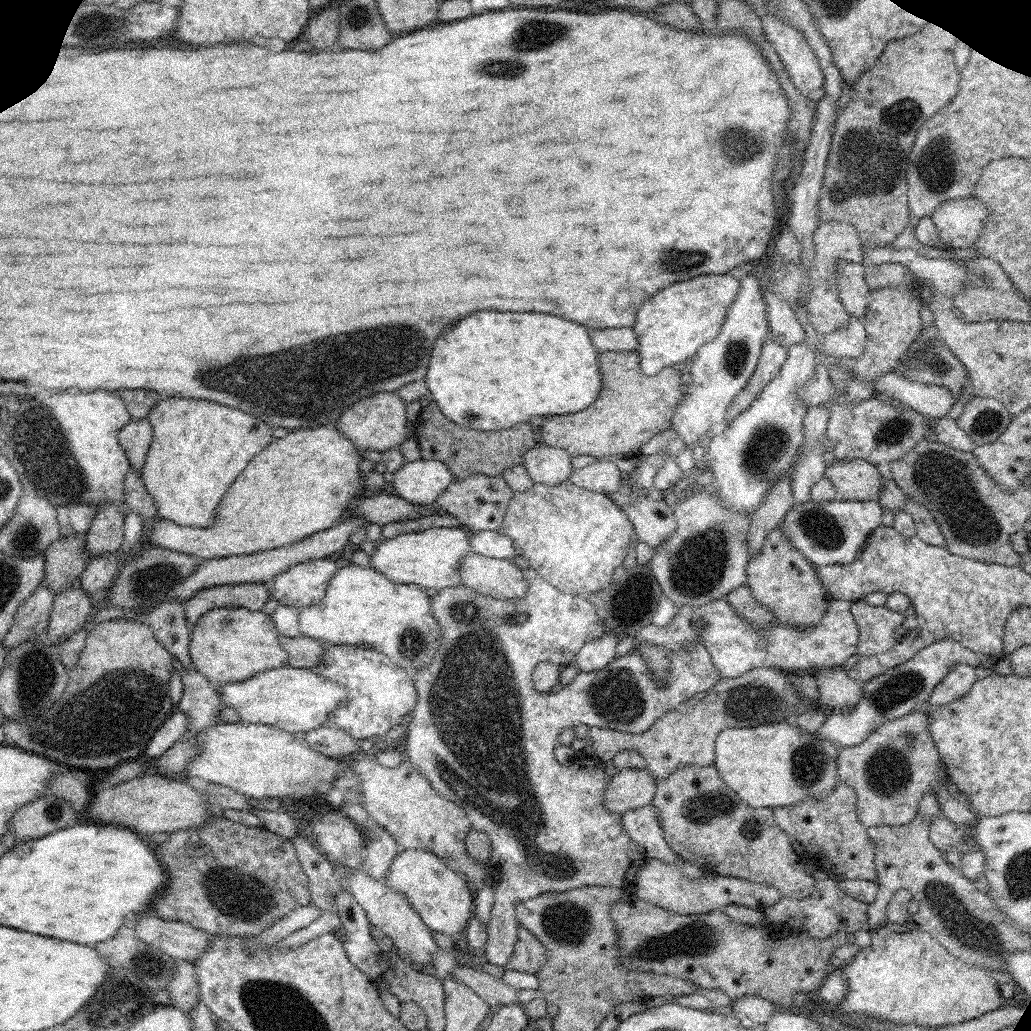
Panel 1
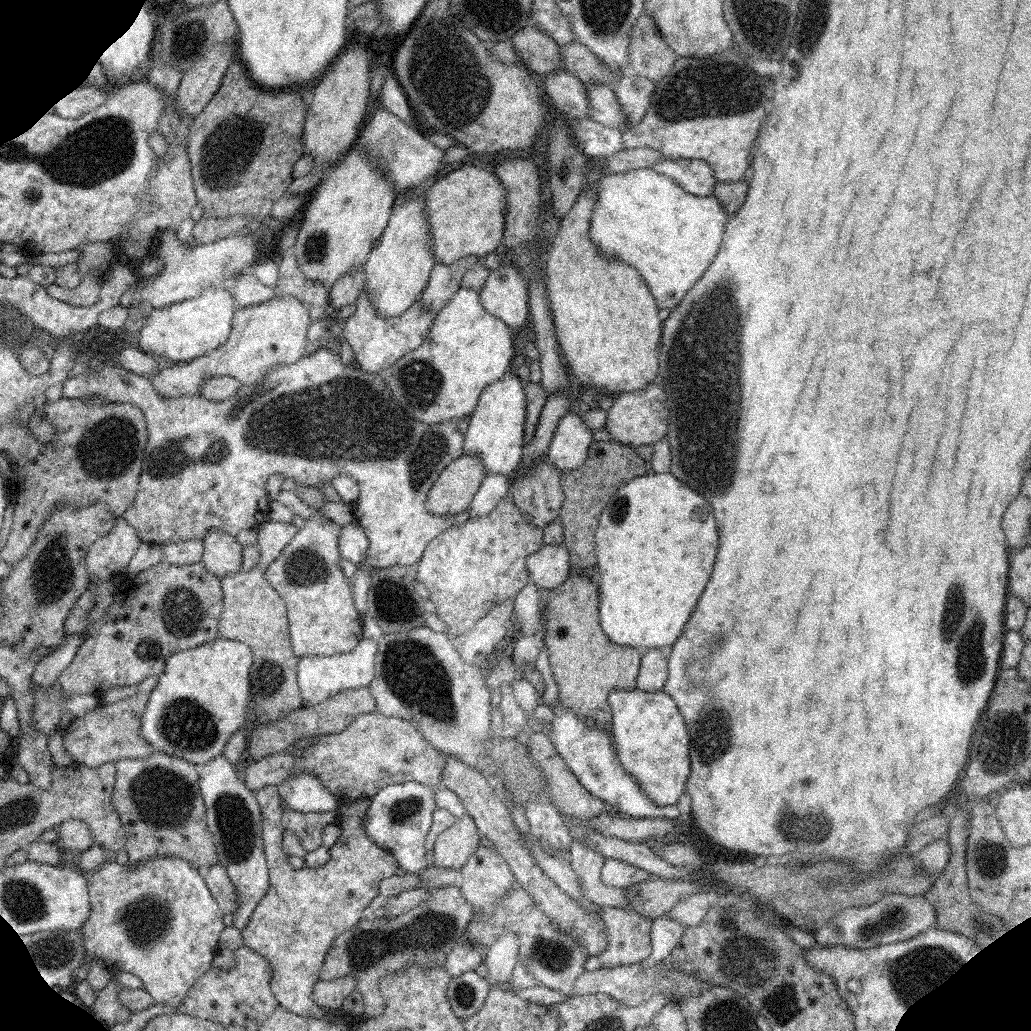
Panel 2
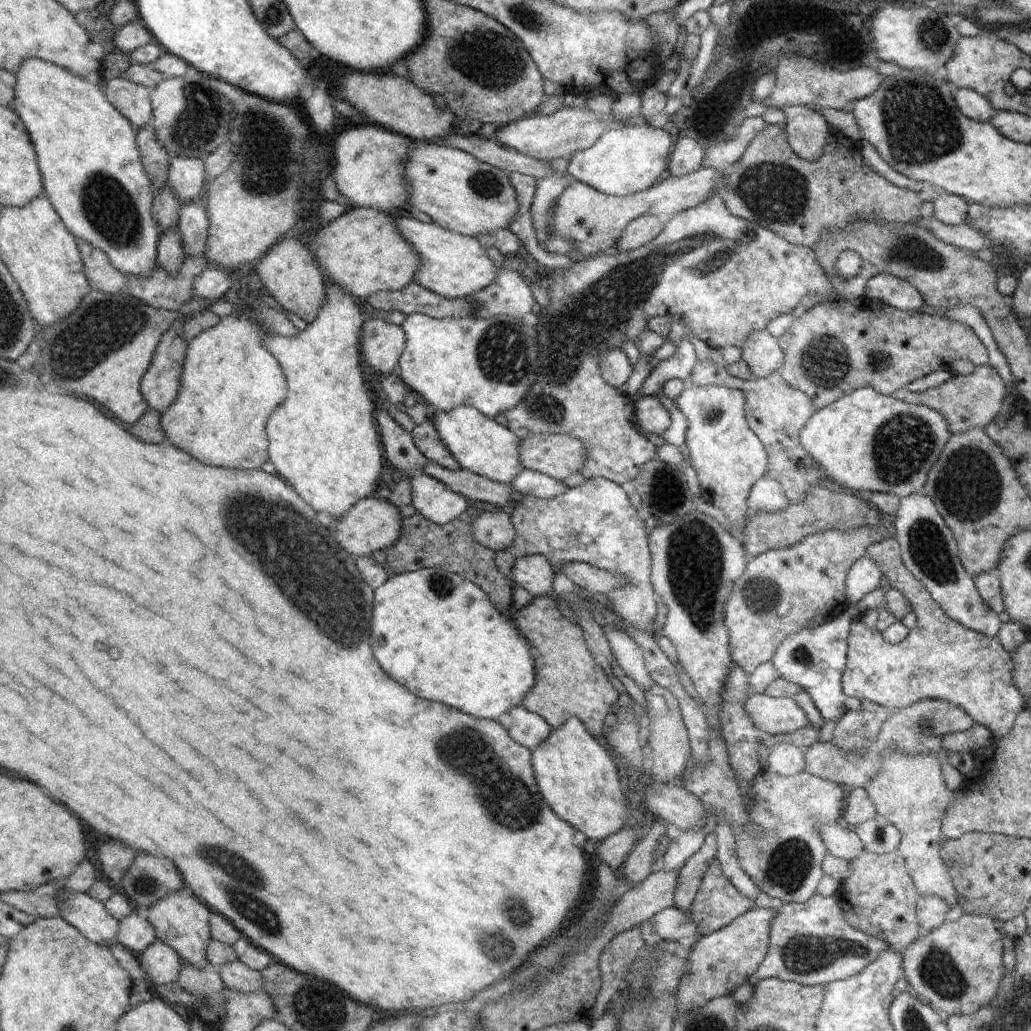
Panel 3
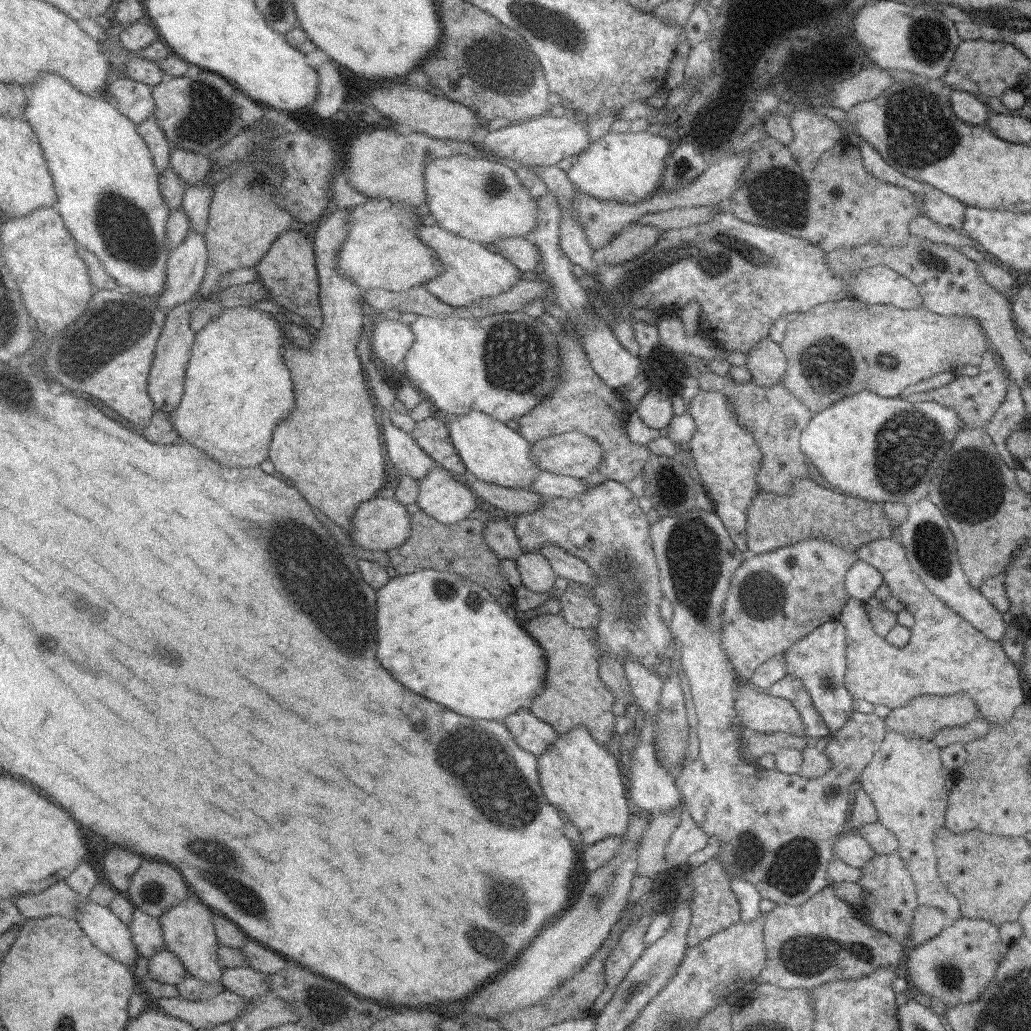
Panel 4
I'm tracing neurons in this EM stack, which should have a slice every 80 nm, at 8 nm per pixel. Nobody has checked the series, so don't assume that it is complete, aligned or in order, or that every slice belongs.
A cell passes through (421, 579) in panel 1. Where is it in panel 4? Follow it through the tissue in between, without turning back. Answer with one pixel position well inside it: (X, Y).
(492, 453)

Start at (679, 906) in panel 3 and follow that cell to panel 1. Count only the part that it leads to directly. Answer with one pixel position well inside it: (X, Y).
(850, 340)

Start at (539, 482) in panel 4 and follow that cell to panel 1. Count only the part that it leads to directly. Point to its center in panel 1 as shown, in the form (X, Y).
(495, 544)

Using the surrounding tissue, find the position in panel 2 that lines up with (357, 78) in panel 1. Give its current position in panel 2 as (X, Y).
(981, 493)

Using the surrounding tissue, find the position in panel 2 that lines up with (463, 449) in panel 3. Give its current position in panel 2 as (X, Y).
(508, 432)

